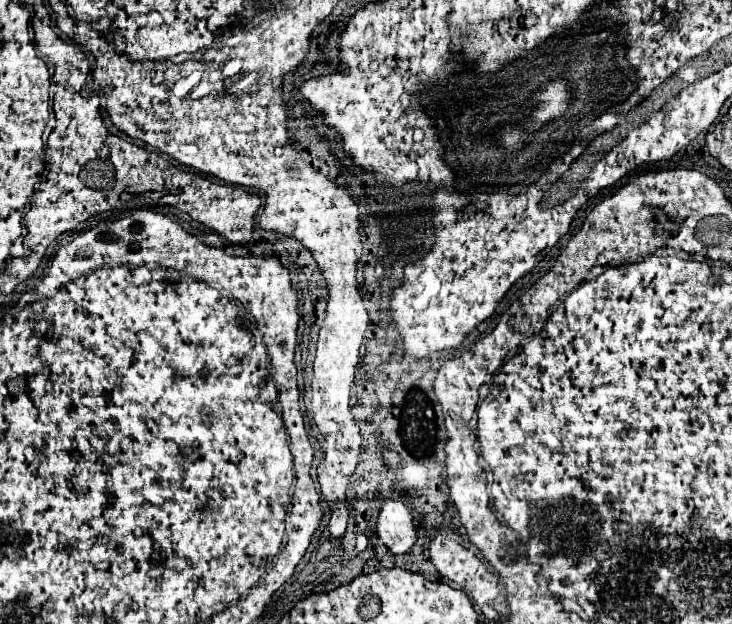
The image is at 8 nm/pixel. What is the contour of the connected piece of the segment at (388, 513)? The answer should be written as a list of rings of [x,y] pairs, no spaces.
[[[400,500],[384,502],[376,532],[392,554],[408,554],[414,546],[414,540],[418,540],[414,516]]]

